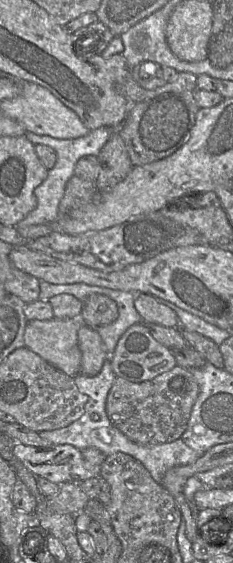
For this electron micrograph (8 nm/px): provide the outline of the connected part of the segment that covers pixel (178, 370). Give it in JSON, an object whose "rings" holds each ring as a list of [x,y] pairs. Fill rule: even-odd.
{"rings":[[[179,366],[155,378],[133,383],[116,377],[106,401],[111,423],[131,441],[140,445],[156,445],[179,439],[187,428],[192,407],[199,394],[193,374]]]}

